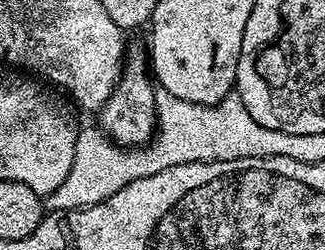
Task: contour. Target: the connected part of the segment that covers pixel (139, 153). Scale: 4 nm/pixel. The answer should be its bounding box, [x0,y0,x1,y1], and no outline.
[44,88,294,210]

